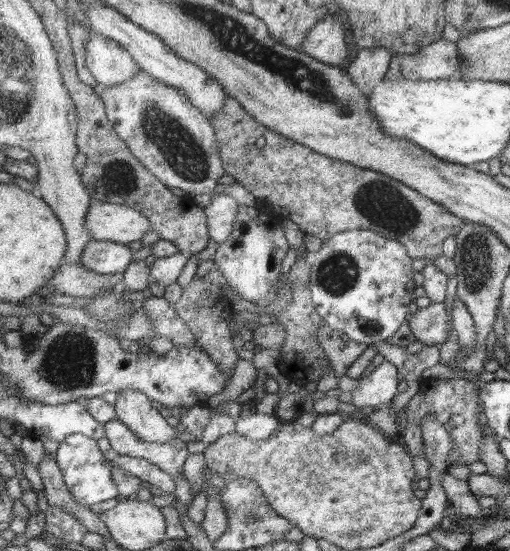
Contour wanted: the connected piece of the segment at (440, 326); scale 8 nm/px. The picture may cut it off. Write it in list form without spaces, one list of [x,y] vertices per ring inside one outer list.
[[[431,301],[427,307],[415,308],[408,323],[423,345],[440,345],[450,335],[450,314],[443,303]]]

